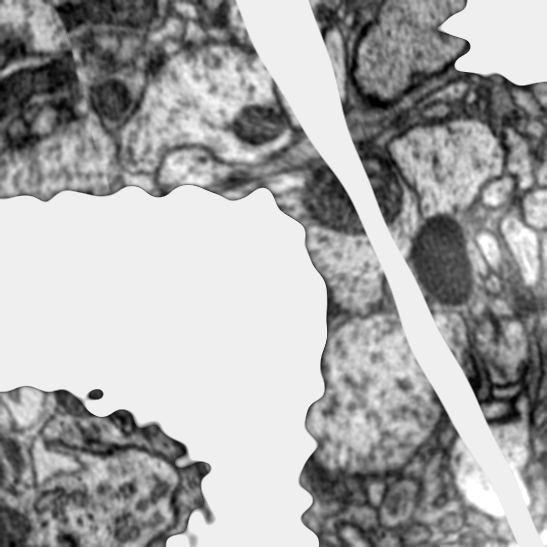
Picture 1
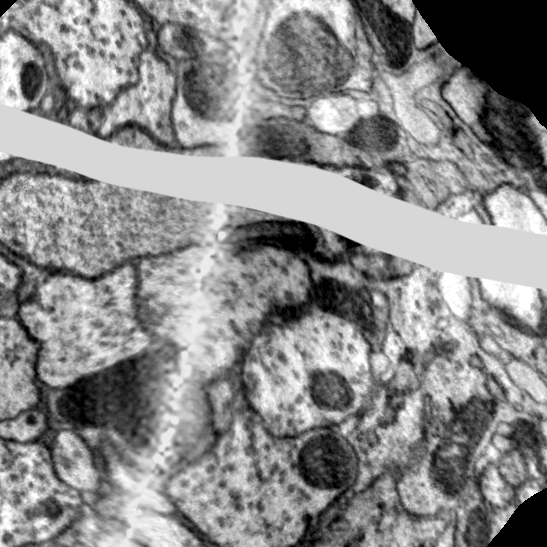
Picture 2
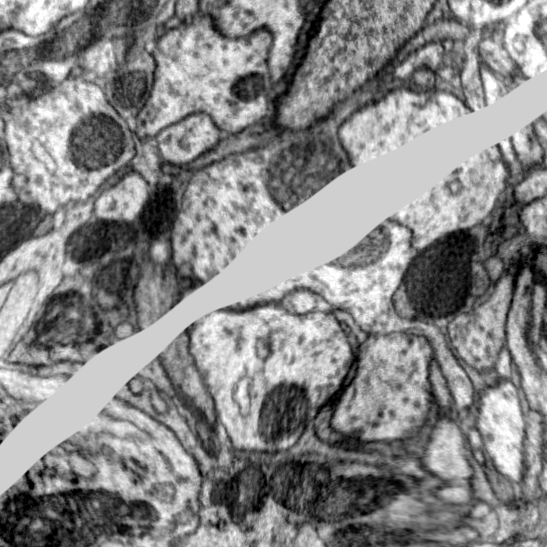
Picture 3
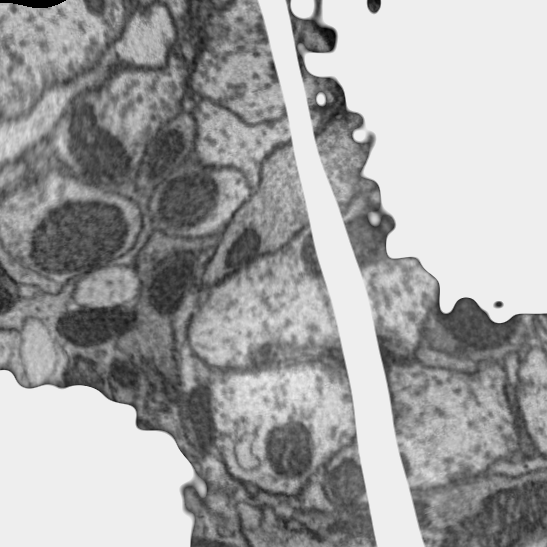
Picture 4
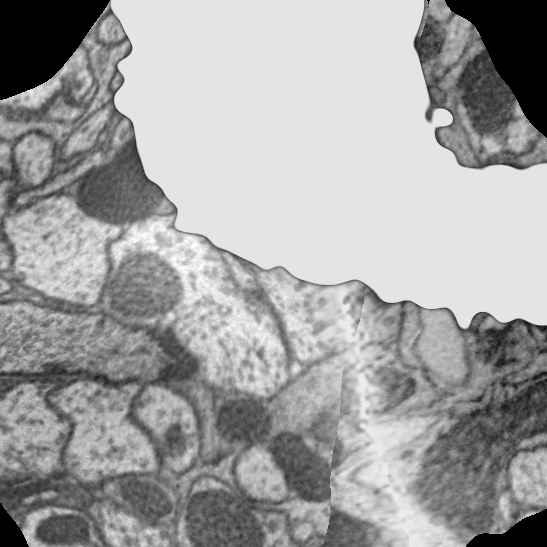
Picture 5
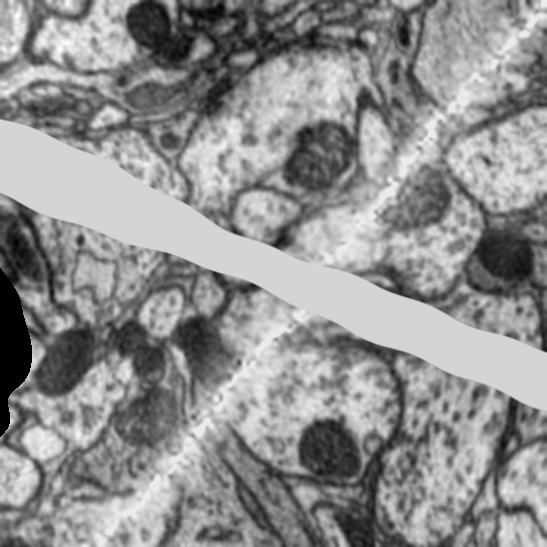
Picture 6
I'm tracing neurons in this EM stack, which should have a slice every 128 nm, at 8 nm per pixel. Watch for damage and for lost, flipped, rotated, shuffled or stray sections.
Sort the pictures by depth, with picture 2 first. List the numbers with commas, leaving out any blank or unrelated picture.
2, 4, 5, 3, 1, 6

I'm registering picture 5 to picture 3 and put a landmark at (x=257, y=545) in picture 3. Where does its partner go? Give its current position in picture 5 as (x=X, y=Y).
(x=460, y=143)

